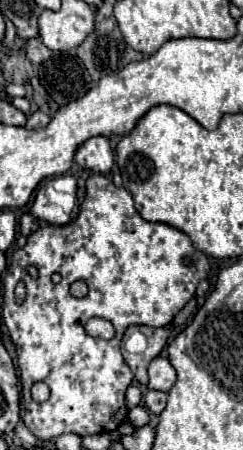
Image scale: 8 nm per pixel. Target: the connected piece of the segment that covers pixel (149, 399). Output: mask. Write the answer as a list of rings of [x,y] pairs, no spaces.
[[[147,392],[145,400],[143,400],[143,406],[153,414],[161,414],[165,410],[165,402],[167,402],[165,392]]]

